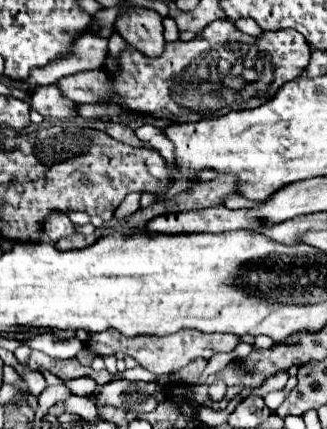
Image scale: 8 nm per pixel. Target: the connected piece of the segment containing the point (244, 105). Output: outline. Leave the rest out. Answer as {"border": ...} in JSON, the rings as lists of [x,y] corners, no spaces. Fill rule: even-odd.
{"border":[[[212,21],[196,39],[192,41],[174,41],[166,43],[164,53],[160,57],[146,57],[144,53],[138,53],[132,45],[126,47],[118,55],[118,65],[120,71],[114,75],[108,75],[112,81],[112,99],[110,101],[98,101],[98,103],[114,103],[120,105],[122,109],[134,113],[134,115],[144,115],[144,117],[154,117],[154,119],[168,119],[172,123],[192,123],[200,121],[204,117],[218,119],[220,115],[226,115],[230,111],[240,111],[240,109],[254,109],[274,97],[274,93],[286,83],[296,79],[306,65],[310,63],[310,45],[302,39],[302,35],[294,29],[284,29],[284,31],[268,31],[258,37],[244,35],[238,31],[230,21]],[[210,73],[218,73],[218,79],[210,79]]]}

